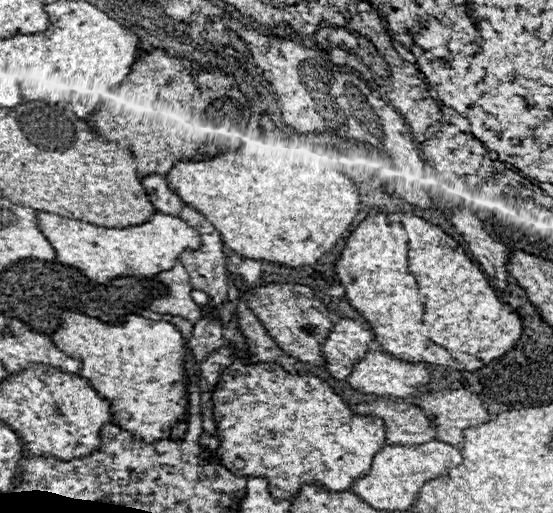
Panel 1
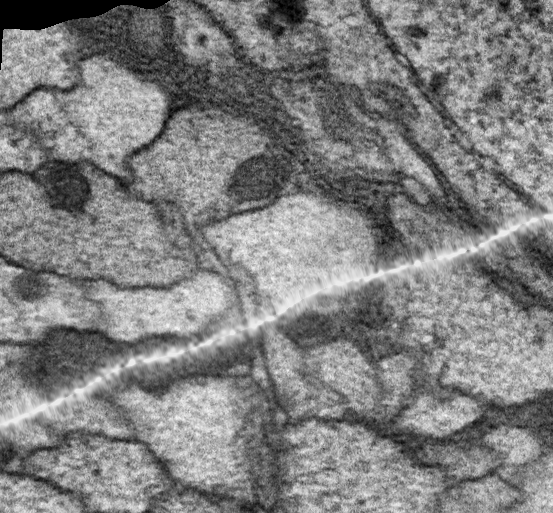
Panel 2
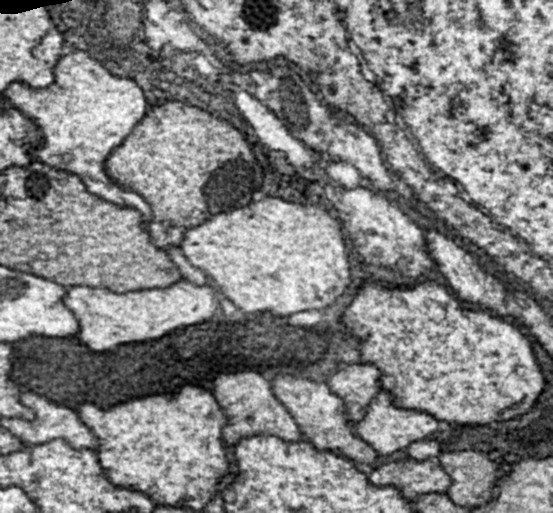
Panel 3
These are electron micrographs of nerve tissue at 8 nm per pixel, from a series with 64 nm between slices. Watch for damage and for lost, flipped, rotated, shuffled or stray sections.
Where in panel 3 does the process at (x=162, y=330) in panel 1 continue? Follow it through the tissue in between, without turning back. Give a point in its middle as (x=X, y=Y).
(x=169, y=446)

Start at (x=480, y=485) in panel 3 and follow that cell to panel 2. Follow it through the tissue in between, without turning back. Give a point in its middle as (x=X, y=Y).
(x=515, y=446)

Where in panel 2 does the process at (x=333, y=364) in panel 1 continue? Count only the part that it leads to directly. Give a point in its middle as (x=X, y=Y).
(x=398, y=373)

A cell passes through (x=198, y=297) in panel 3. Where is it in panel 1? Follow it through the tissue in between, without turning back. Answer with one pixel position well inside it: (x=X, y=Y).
(x=153, y=248)

